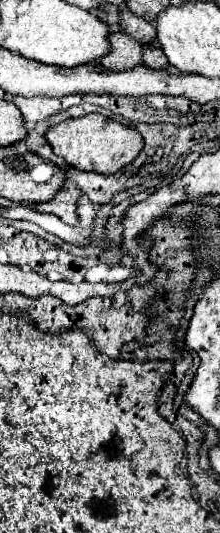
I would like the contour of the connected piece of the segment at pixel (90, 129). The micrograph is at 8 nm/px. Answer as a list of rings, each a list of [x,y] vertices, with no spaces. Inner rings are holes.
[[[91,113],[79,119],[67,119],[47,131],[47,141],[53,147],[53,153],[65,159],[71,167],[79,171],[95,171],[103,175],[113,175],[125,165],[129,165],[143,149],[143,137],[137,129],[125,127],[117,121],[105,119],[99,113]]]

